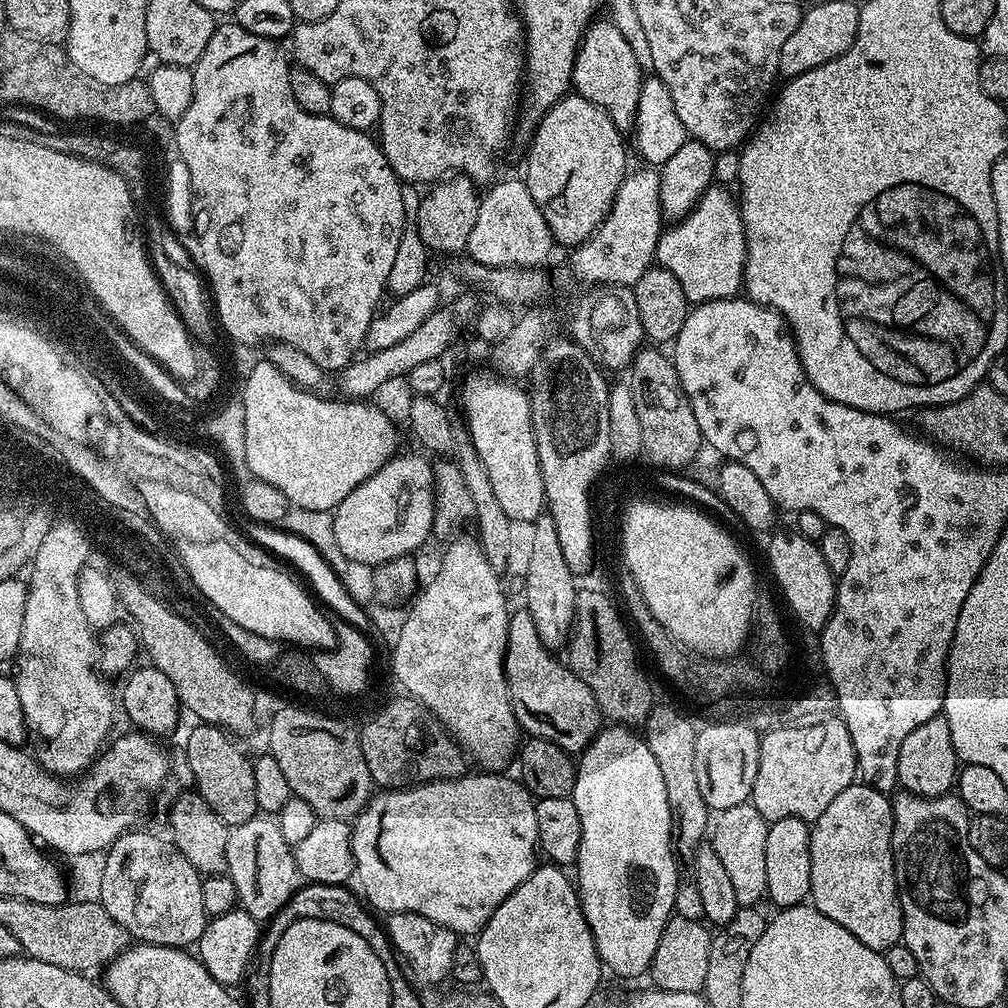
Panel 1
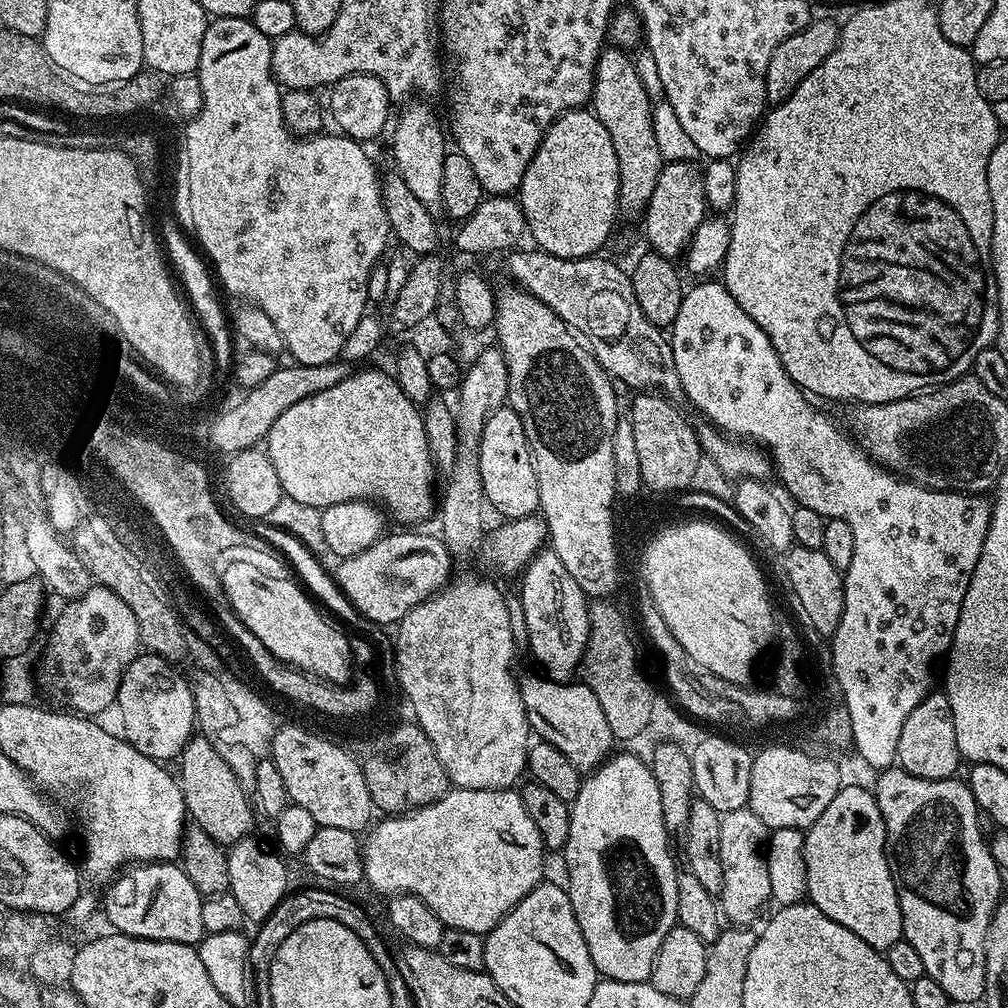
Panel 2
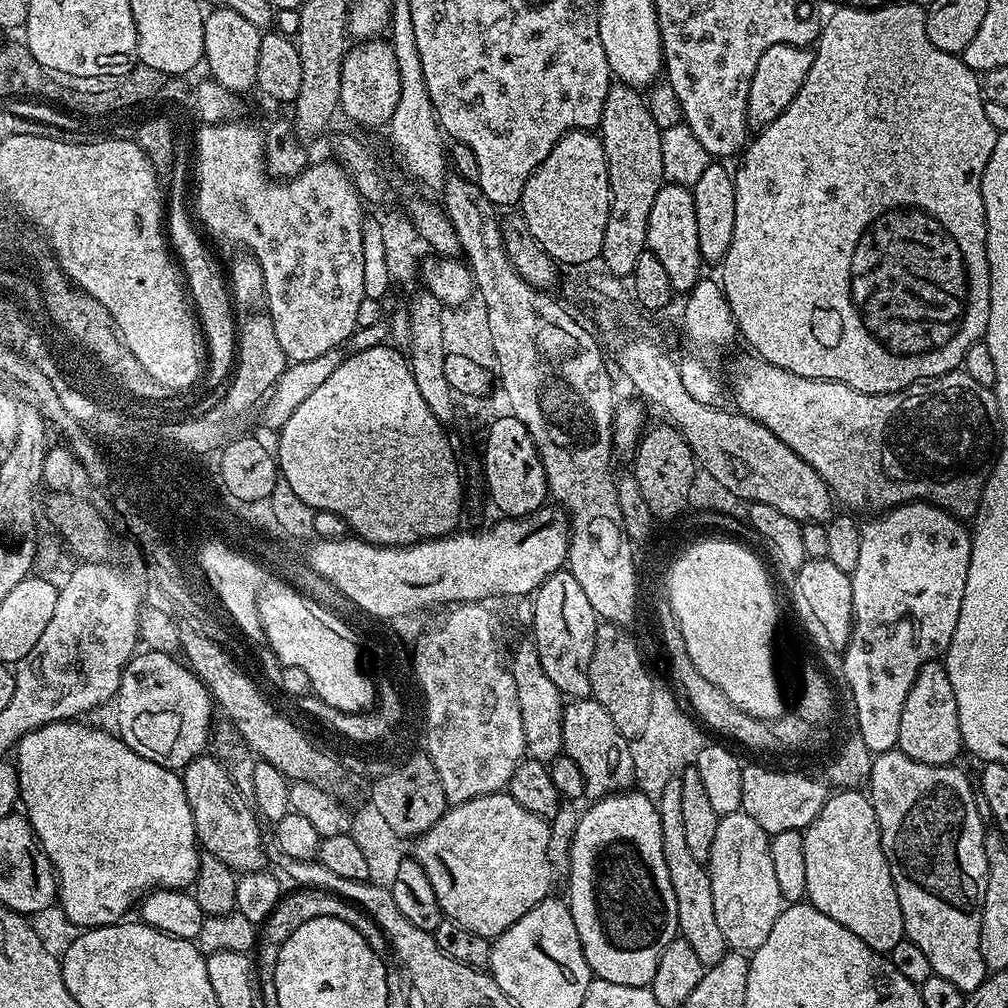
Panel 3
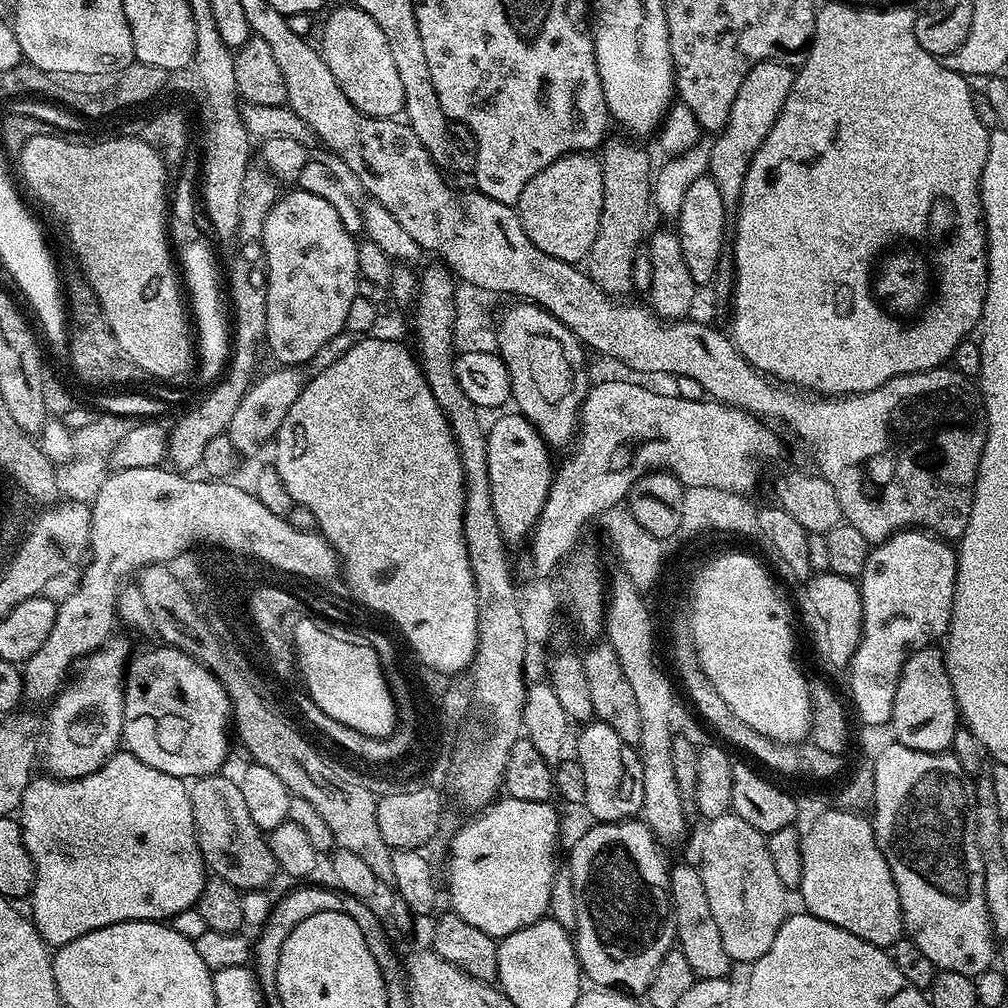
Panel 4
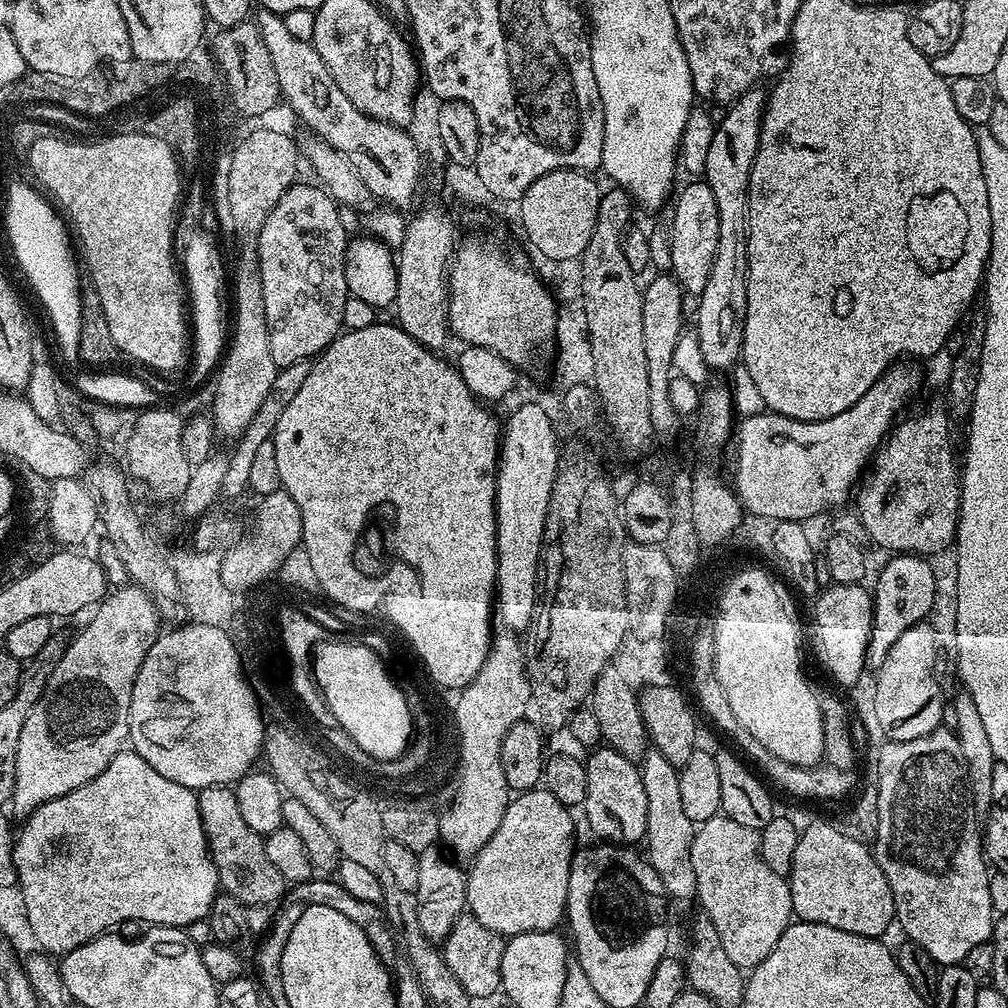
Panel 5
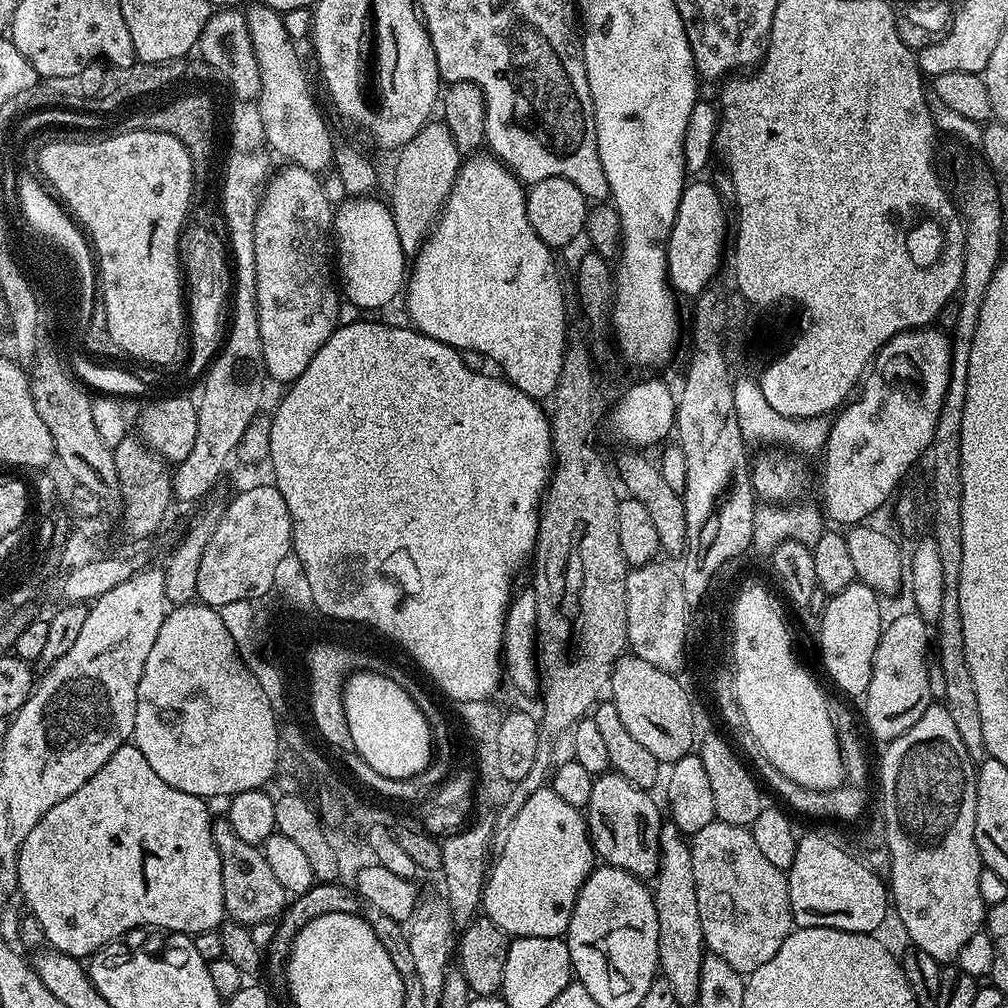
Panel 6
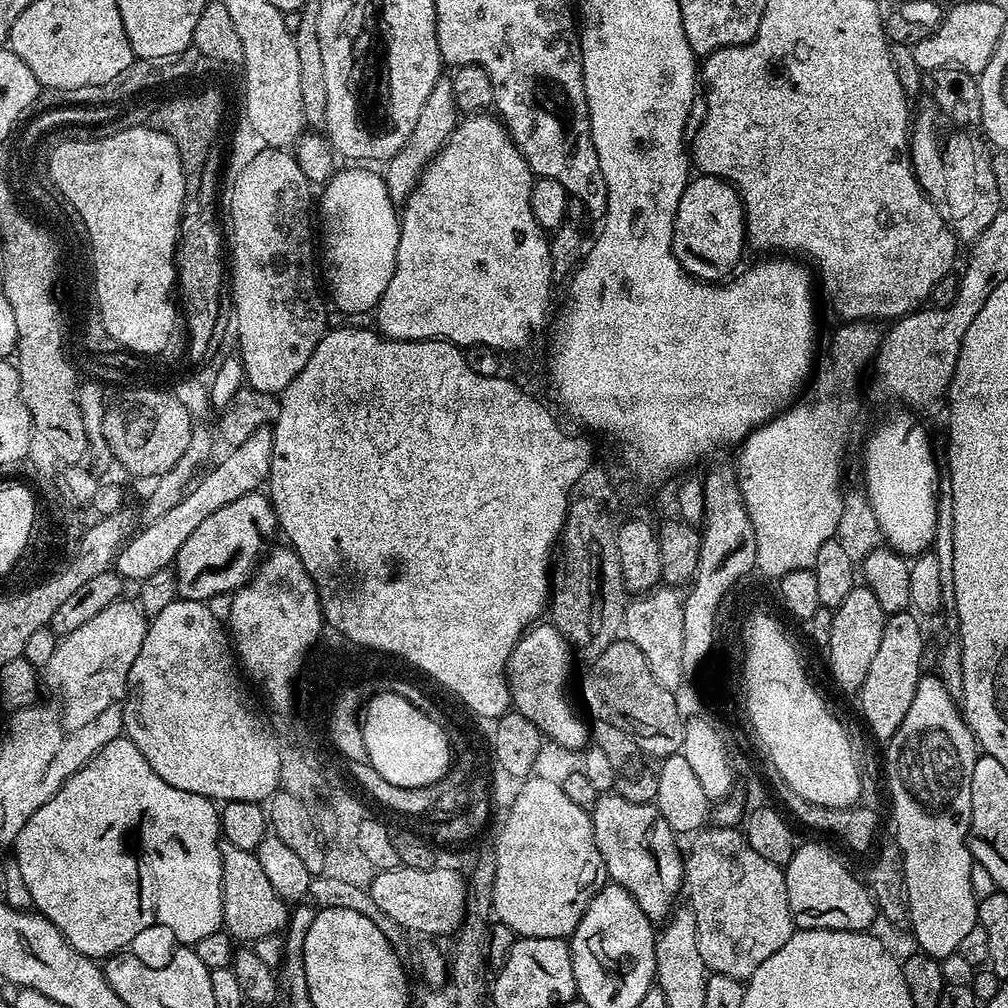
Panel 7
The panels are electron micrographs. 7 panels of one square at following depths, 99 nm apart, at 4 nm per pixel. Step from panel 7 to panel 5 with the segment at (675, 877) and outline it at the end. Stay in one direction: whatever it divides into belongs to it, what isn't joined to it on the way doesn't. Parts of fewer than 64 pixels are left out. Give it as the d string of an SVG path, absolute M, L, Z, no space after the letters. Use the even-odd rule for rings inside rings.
M607 746L597 747L592 753L586 760L586 798L582 813L601 841L621 846L639 845L646 834L646 790L642 790L637 761Z

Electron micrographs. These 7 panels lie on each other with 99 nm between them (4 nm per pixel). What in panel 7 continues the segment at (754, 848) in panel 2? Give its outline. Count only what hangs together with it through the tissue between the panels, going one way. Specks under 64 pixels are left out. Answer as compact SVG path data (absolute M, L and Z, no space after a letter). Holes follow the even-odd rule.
M708 826L695 833L691 840L692 845L686 848L686 855L684 856L684 888L686 889L686 896L688 892L689 901L687 900L687 903L693 914L696 915L698 949L699 953L702 954L702 962L705 963L709 973L717 972L741 982L747 981L748 977L754 974L754 970L758 970L758 966L762 966L762 962L766 962L766 958L770 958L770 954L778 954L778 950L782 950L782 946L786 946L786 942L794 931L792 915L790 914L790 898L786 898L786 878L783 867L774 862L766 862L766 858L762 858L762 854L758 854L758 850L754 850L754 846L750 846L750 842L744 837L743 831L736 828Z

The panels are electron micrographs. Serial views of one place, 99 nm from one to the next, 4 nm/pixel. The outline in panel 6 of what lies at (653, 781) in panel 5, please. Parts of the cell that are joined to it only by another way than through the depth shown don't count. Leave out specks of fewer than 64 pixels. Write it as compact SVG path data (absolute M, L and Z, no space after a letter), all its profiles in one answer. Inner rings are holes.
M671 822L661 823L660 826L660 869L654 877L652 897L658 910L660 974L674 985L677 1005L695 1005L700 996L702 958L706 955L698 911L698 886L694 886L694 862L689 837Z

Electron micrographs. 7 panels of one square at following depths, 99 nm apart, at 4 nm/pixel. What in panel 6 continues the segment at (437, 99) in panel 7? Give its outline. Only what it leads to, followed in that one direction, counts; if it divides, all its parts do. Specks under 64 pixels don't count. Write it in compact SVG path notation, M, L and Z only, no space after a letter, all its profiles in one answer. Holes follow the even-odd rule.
M429 122L414 134L410 142L395 153L396 165L392 168L392 189L386 203L392 209L394 226L405 254L420 251L425 236L432 231L436 217L444 206L444 199L452 189L456 171L462 163L462 153L454 142L450 130L443 122Z

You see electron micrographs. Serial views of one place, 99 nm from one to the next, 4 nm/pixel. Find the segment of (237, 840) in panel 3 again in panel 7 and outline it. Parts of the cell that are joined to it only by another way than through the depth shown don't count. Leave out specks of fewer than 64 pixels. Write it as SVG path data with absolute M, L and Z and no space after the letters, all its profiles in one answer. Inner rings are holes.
M224 842L220 846L222 862L222 910L223 927L236 942L255 942L267 935L283 933L288 927L290 908L283 898L270 886L255 852L241 850Z

